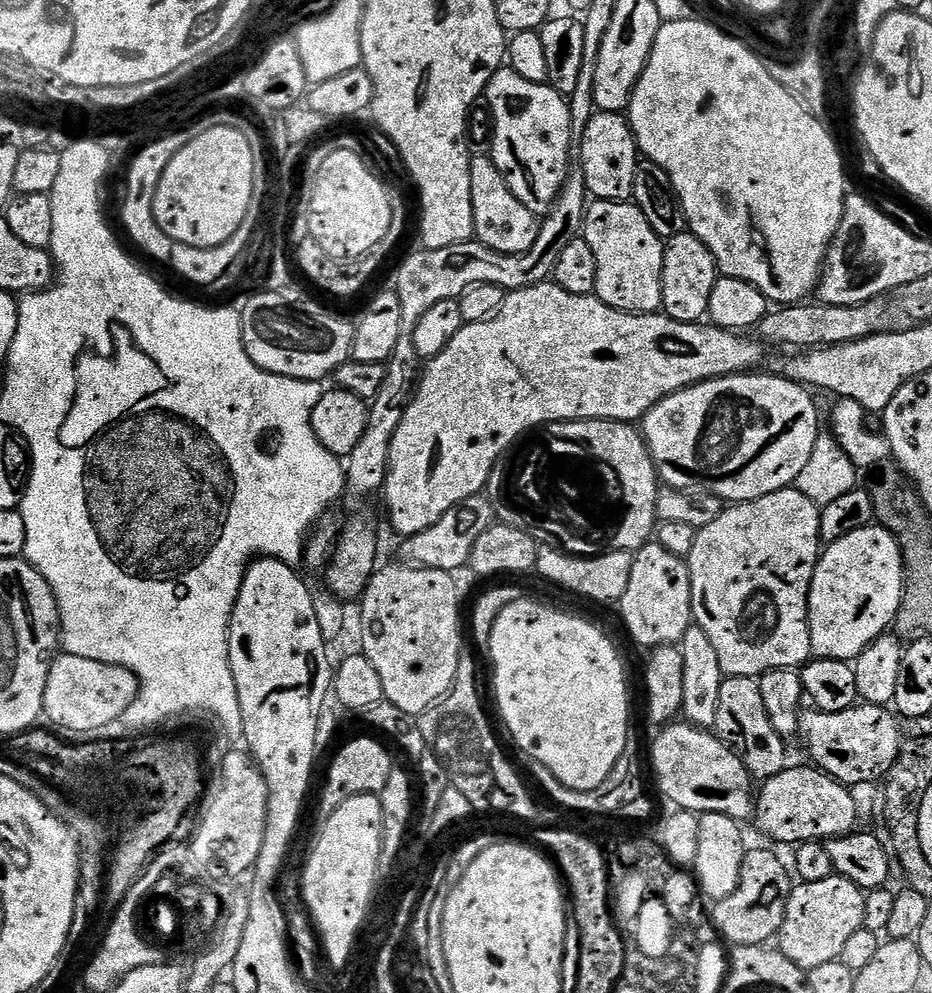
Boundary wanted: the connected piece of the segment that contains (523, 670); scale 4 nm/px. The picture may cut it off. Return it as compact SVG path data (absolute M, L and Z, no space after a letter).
M521 598L502 614L498 614L498 622L494 622L494 630L490 642L486 645L487 651L492 651L492 680L496 683L496 704L500 707L500 716L504 719L504 724L508 727L508 732L512 735L512 740L521 749L523 755L534 758L542 762L570 790L594 790L606 782L608 775L614 770L614 766L622 758L622 750L626 746L626 738L630 735L628 728L628 676L624 673L624 664L620 661L620 652L591 624L588 620L583 620L580 616L571 616L568 612L559 612L556 608L547 608L544 604L539 604L536 600Z

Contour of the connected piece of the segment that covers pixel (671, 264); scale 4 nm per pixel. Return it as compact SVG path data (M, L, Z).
M687 231L670 238L664 245L662 262L662 312L683 324L699 324L707 317L710 294L718 279L714 254L706 250L693 232Z

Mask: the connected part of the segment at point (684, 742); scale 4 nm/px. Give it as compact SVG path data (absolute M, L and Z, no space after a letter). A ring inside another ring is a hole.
M673 722L661 732L652 744L652 768L661 794L672 806L697 814L726 814L741 822L753 819L756 796L752 775L719 736L687 722Z

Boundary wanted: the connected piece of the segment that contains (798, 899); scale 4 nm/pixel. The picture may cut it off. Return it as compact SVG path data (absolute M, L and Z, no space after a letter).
M838 875L822 878L822 882L797 883L788 899L786 918L780 927L779 952L805 970L838 960L847 940L864 927L866 902L864 889Z

